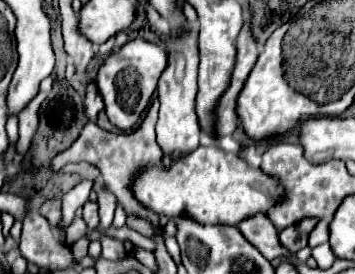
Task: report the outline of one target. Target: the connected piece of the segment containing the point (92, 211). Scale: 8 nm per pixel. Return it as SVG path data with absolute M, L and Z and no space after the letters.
M88 200L83 206L83 219L88 225L88 231L93 231L99 225L98 204Z

